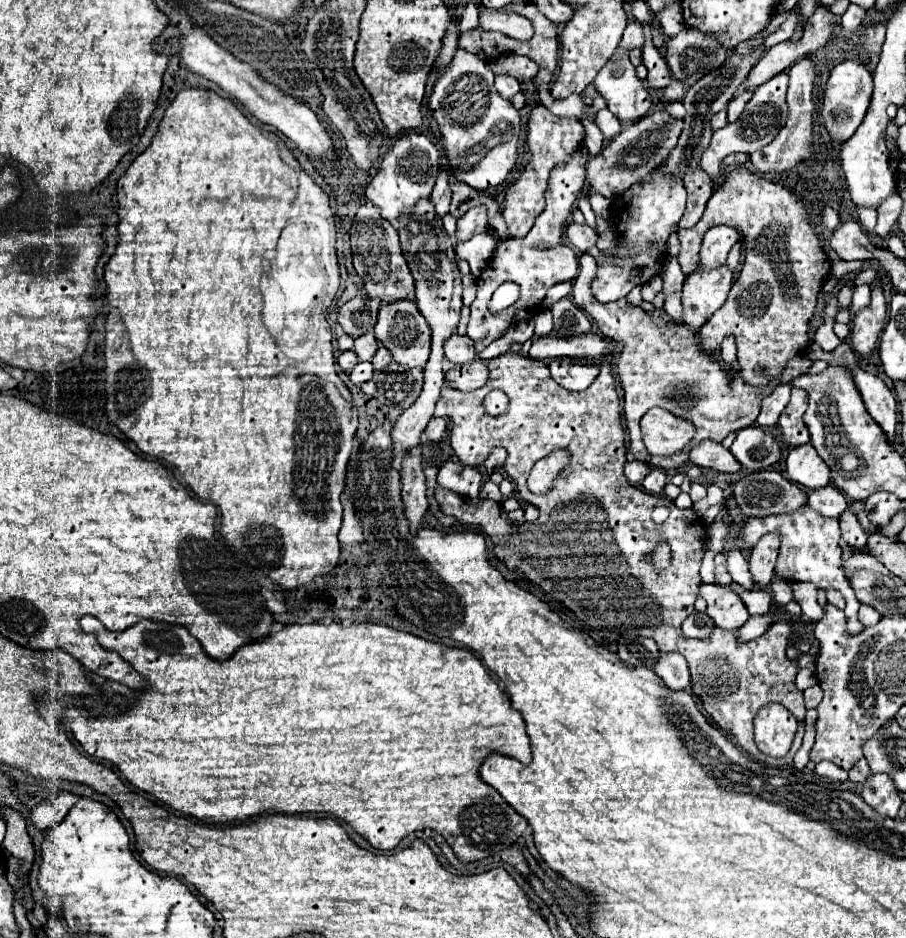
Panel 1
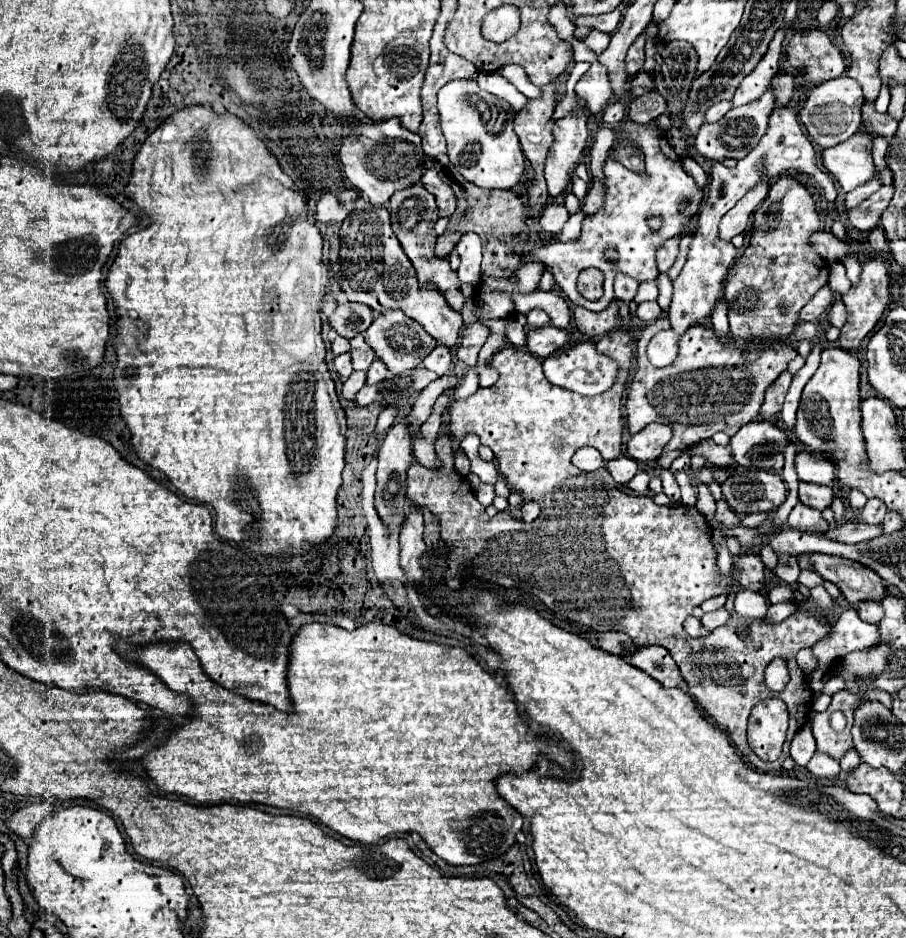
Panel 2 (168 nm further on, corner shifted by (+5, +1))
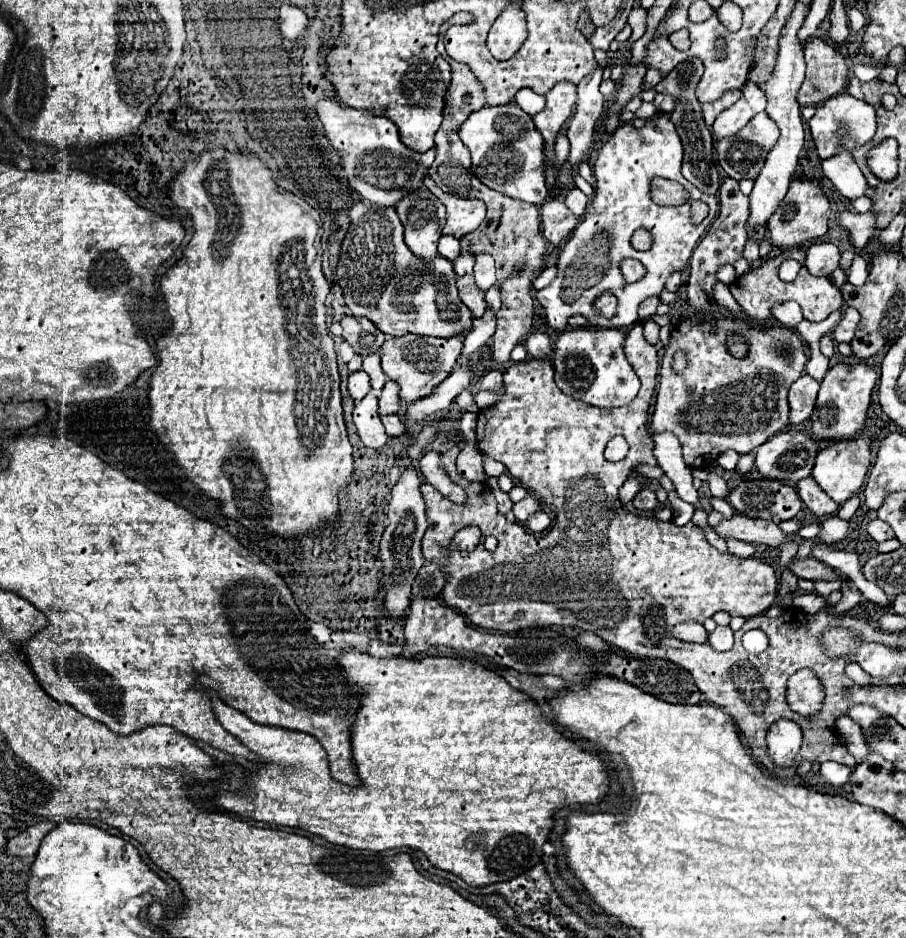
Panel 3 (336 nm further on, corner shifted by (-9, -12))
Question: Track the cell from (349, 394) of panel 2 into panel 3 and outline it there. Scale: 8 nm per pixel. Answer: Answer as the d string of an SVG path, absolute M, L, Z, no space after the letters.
M369 392L363 400L359 400L355 404L353 422L357 426L361 442L367 448L381 448L387 442L387 434L385 434L385 428L381 424L379 412L377 412L377 396L375 396L375 392Z

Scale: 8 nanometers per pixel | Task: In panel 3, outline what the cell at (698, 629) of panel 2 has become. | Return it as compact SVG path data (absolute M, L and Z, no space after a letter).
M683 622L683 624L677 624L673 628L673 636L681 642L697 642L697 644L705 644L707 642L707 630L703 628L703 624L699 622Z

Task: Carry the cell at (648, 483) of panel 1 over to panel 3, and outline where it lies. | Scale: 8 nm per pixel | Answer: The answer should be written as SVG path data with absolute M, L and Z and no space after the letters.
M645 488L645 490L641 490L641 492L635 496L633 506L635 506L637 510L655 510L655 508L659 506L659 502L657 502L655 492L649 490L649 488Z

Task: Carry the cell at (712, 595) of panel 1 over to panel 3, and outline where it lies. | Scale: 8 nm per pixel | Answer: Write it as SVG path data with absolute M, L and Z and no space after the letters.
M717 626L711 634L709 634L709 644L719 650L719 652L725 652L725 650L731 650L733 646L733 632L729 626Z

